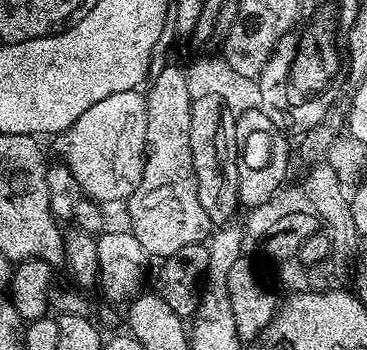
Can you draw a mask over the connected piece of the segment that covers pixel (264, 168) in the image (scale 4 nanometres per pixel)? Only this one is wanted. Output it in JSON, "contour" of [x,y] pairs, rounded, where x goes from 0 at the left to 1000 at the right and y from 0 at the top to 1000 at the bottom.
{"contour":[[[711,309],[643,326],[640,409],[654,471],[646,483],[646,569],[659,589],[700,597],[722,586],[766,540],[787,494],[790,394],[766,377]]]}

